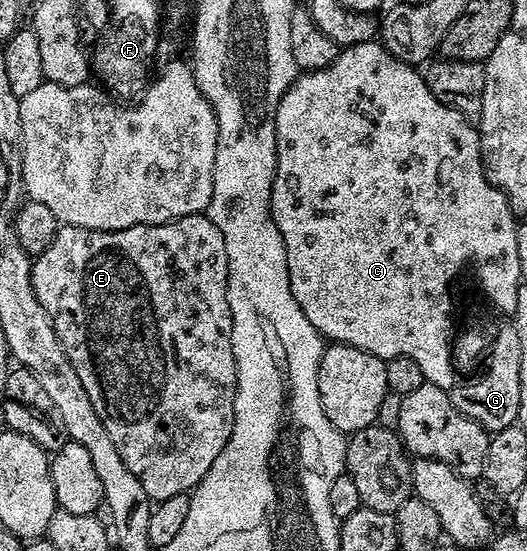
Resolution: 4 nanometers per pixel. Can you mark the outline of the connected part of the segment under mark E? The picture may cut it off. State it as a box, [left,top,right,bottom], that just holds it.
[32,214,236,502]

